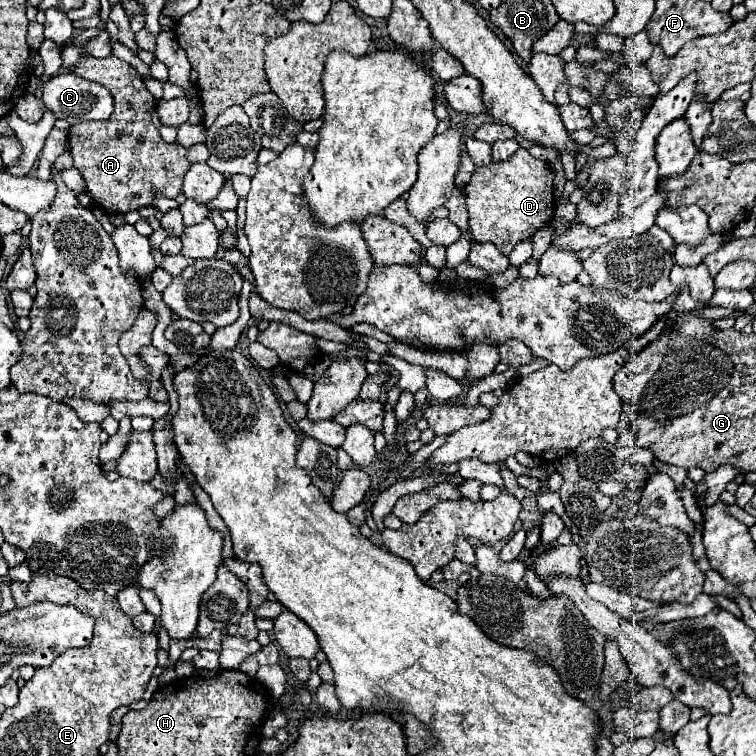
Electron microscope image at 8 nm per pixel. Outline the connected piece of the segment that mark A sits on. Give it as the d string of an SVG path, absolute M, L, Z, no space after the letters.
M82 56L72 72L86 80L100 82L114 98L114 114L108 120L82 122L70 128L74 168L78 168L86 180L86 190L92 200L112 214L128 214L152 204L156 192L166 198L176 198L182 190L182 176L186 174L186 168L190 168L188 148L176 142L166 144L160 138L158 128L152 124L156 100L146 90L142 76L116 56L102 60Z

